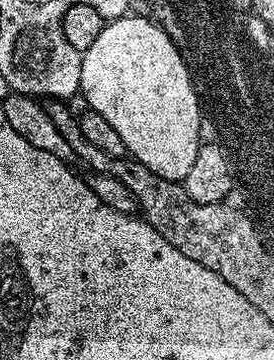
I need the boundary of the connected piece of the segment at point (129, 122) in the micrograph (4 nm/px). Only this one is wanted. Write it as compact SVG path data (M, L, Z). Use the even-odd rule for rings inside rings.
M124 16L108 21L104 25L101 36L97 36L97 40L93 40L93 44L89 44L87 50L82 51L83 63L81 64L81 80L79 89L82 96L87 97L87 106L97 111L101 116L105 116L105 120L109 120L109 124L113 124L113 128L117 128L117 133L121 135L121 140L125 140L127 152L136 162L145 164L145 168L149 168L157 176L168 178L171 182L182 183L185 177L184 170L190 166L192 159L195 157L195 138L198 112L195 108L195 97L193 96L194 86L191 83L191 74L183 63L182 56L179 54L179 48L175 45L173 39L167 35L162 27L150 22L149 19L139 18L136 16Z

